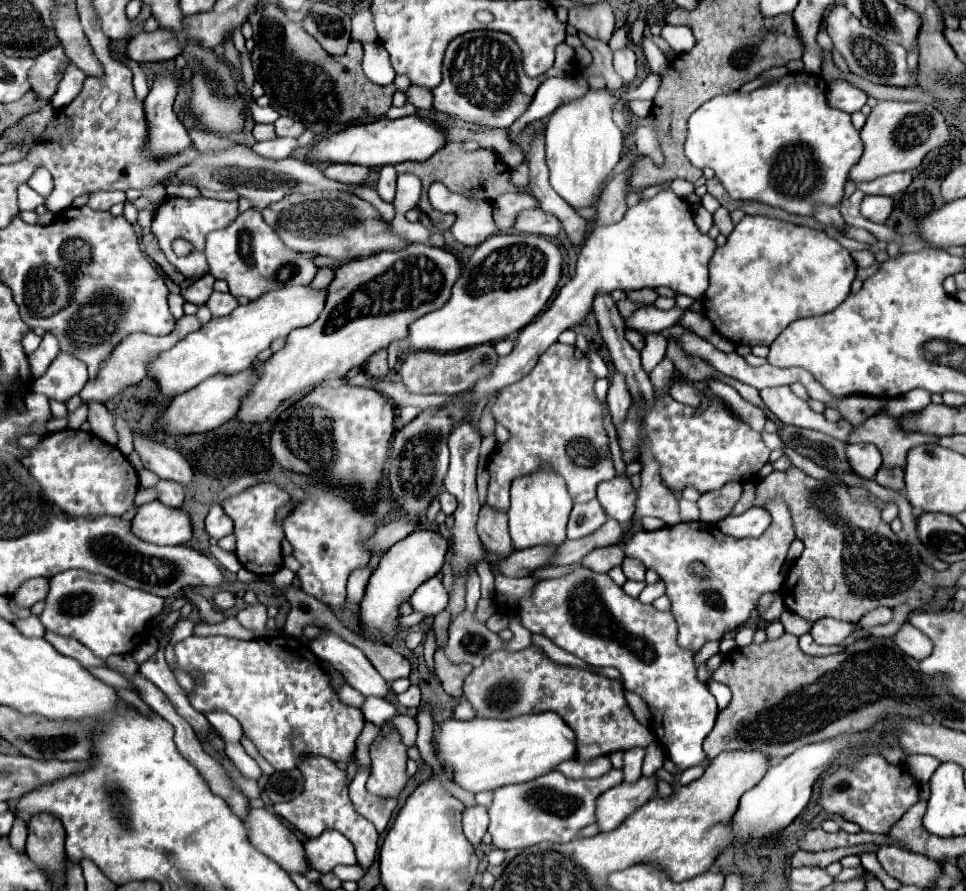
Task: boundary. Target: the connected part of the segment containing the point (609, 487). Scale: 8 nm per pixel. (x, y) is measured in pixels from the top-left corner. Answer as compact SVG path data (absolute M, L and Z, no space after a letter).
M614 477L598 485L598 501L606 509L608 517L620 525L628 525L636 511L636 491L628 477Z

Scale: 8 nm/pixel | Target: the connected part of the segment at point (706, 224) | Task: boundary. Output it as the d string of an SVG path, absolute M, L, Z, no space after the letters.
M700 207L700 209L694 213L694 223L696 223L696 227L698 227L702 233L708 233L708 229L712 227L712 213L708 213L704 207Z

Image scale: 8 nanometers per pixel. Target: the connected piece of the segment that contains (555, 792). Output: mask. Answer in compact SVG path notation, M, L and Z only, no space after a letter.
M610 769L606 775L598 779L568 779L560 771L550 771L532 779L528 783L498 787L494 791L494 801L488 809L492 835L492 845L496 849L524 849L542 841L550 843L568 843L576 837L576 833L594 823L596 795L616 787L622 783L622 771Z

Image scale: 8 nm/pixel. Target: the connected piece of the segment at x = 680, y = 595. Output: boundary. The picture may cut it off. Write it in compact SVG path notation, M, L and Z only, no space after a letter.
M768 503L766 509L772 515L772 527L758 539L732 539L722 535L712 523L690 521L666 525L656 531L640 529L622 545L626 557L640 559L646 569L656 571L666 583L666 595L672 601L672 615L678 623L678 645L682 649L698 653L704 643L720 641L728 631L748 621L764 593L780 591L784 583L780 569L796 535L784 503Z

